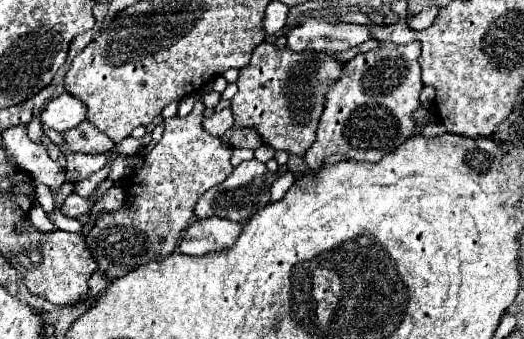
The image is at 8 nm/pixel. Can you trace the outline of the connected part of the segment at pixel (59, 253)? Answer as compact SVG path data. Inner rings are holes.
M63 230L47 232L47 242L43 244L43 262L39 266L31 266L25 254L19 254L19 264L25 272L25 286L49 300L51 304L75 304L87 294L87 280L97 270L97 262L89 254L85 246L85 238L79 234L69 234Z

